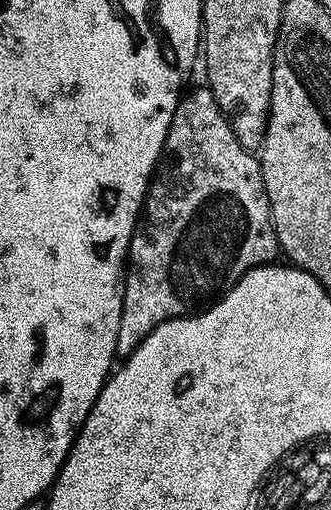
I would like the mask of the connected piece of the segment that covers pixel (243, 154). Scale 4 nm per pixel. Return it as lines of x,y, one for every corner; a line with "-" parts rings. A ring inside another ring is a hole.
209,88
183,93
176,104
162,156
150,179
144,209
130,241
120,332
116,336
117,357
129,358
152,328
168,318
184,318
217,302
252,268
271,265
279,254
261,161
236,140
230,119
218,107

